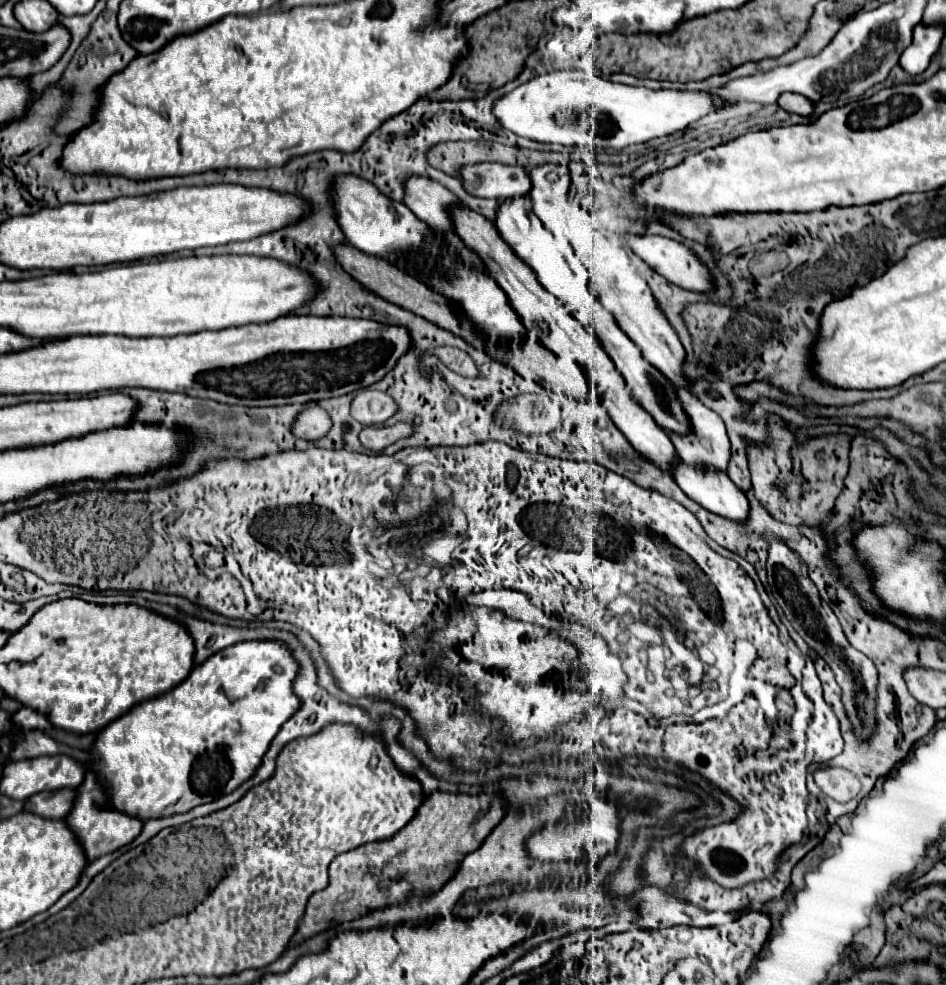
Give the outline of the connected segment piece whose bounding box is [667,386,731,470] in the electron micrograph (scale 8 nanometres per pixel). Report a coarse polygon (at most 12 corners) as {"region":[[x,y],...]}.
{"region":[[673,388],[691,432],[667,432],[677,456],[721,466],[731,458],[723,420],[691,392]]}

